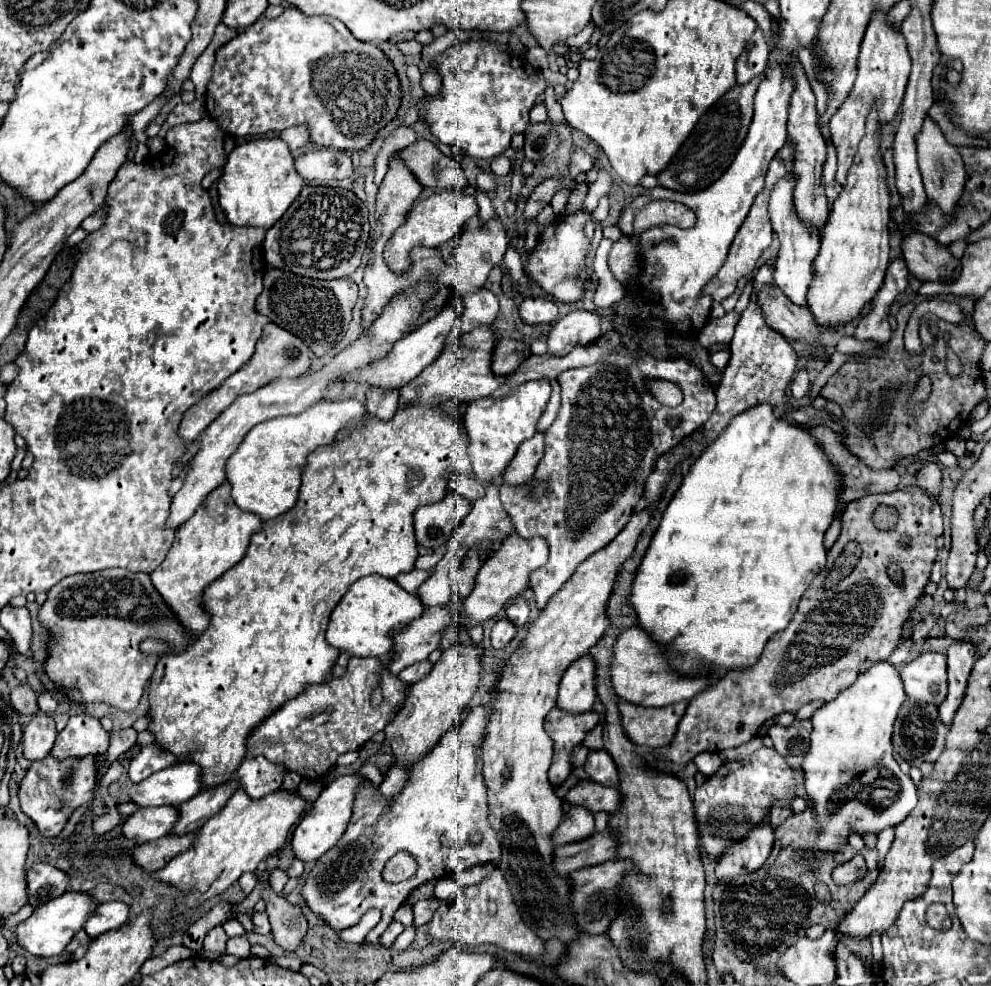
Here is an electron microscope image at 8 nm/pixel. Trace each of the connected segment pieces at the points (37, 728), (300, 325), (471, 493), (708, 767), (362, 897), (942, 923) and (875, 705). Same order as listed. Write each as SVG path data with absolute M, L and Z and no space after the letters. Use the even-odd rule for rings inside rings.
M38 712L28 726L24 728L22 734L22 744L24 744L24 758L34 762L42 760L50 754L52 746L56 740L56 728L54 728L54 718L50 714Z
M270 268L264 274L264 290L256 300L256 310L268 316L274 324L296 334L316 356L322 356L346 334L356 300L358 284L350 278L314 280L296 276L288 270Z
M454 474L450 478L450 490L458 492L460 496L464 496L466 500L470 502L476 502L484 496L486 492L486 486L482 486L478 480L474 478L468 478L468 476L462 476L462 474Z
M704 752L702 756L696 756L694 758L694 764L696 764L696 768L704 774L704 776L710 776L712 772L716 772L720 766L722 766L722 760L720 760L720 756L716 754L716 752Z
M508 658L496 670L494 688L488 692L488 700L470 708L464 722L458 728L452 728L438 746L414 766L406 788L394 802L388 804L370 782L366 782L358 792L348 830L338 844L316 862L302 890L310 910L332 928L350 928L364 912L376 908L382 912L382 920L374 930L370 930L366 942L378 944L380 936L390 926L394 912L414 888L428 880L438 880L444 874L464 872L470 866L496 862L500 858L500 844L486 820L488 800L482 766L478 764L478 744L482 744L482 738L486 736L492 716L490 702L498 698L498 682L506 664ZM442 832L450 836L450 846L440 844ZM474 832L482 834L482 842L478 846L470 844L470 834ZM400 850L410 852L418 860L418 872L404 882L390 884L382 878L382 870L384 864Z
M936 904L936 906L928 908L926 922L934 930L948 930L950 928L950 916L948 916L948 912L946 912L946 908L942 904Z
M880 660L810 718L814 730L802 768L806 772L806 794L812 798L812 810L822 830L816 842L818 850L836 852L848 838L850 828L858 834L878 834L888 826L896 826L916 806L916 786L900 772L892 756L894 720L904 702L906 692L900 670ZM870 770L878 770L878 776L862 784L860 776Z

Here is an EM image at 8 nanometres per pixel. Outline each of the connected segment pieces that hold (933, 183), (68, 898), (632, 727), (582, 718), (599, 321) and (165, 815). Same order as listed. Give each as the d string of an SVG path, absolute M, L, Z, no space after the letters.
M926 116L926 120L924 120L924 126L922 126L920 134L916 136L916 144L918 144L918 166L922 172L928 200L932 204L936 204L944 214L954 214L956 204L958 204L962 190L964 190L964 180L966 180L962 156L958 154L956 146L950 146L946 142L942 130L938 128L938 124L930 116Z
M64 892L62 896L38 906L38 910L24 922L16 926L16 942L26 948L30 954L40 958L60 956L76 932L86 924L90 916L94 916L100 902L88 892Z
M626 700L618 702L622 724L626 734L638 746L658 750L670 744L678 724L688 708L688 702L676 702L664 708L644 708L640 704L630 704Z
M554 708L546 716L544 730L554 742L554 760L550 766L550 784L560 786L568 774L572 772L570 756L578 744L586 738L586 734L598 724L600 714L590 710L582 714L570 714L566 710Z
M572 310L562 316L548 334L548 354L564 356L576 344L588 344L600 338L604 316L596 310Z
M158 806L158 808L138 808L124 824L124 832L130 840L144 844L150 840L158 840L174 828L178 822L178 808L174 806Z

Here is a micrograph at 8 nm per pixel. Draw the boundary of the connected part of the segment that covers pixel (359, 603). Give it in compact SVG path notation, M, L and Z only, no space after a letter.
M382 576L360 578L350 586L344 598L338 602L330 616L330 624L326 630L326 640L338 650L348 652L358 658L380 658L384 660L394 648L394 632L404 630L412 620L422 616L424 604L418 596L408 594L394 580Z

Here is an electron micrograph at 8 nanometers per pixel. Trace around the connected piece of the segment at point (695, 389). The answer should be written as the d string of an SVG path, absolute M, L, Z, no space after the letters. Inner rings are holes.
M612 354L612 356L600 360L600 362L594 364L594 366L582 366L582 368L576 368L576 370L572 368L572 370L562 372L562 376L558 376L558 384L562 386L562 408L560 408L560 412L558 412L554 424L552 424L552 426L548 428L548 432L546 432L546 452L544 452L544 458L540 460L538 470L536 470L536 474L534 474L534 480L550 480L550 492L548 492L544 498L540 498L540 500L528 500L528 498L526 498L526 492L516 492L516 488L510 486L510 484L506 484L506 482L500 486L500 500L502 500L502 506L504 506L504 510L510 514L516 532L518 532L522 538L544 536L544 538L548 540L548 546L550 546L550 560L548 560L548 564L542 566L542 568L538 568L538 570L532 572L532 576L530 576L530 588L534 590L536 606L538 606L540 612L546 608L548 600L570 580L570 576L576 572L576 568L578 568L588 556L592 556L594 552L598 552L600 548L604 548L604 546L628 524L628 520L630 520L634 508L638 506L638 500L642 498L646 480L648 480L648 476L650 476L650 472L652 472L652 468L654 468L654 464L656 464L656 456L658 456L660 452L668 452L668 450L674 448L682 438L686 438L686 436L690 436L694 430L698 430L698 428L710 418L710 414L712 414L714 408L716 408L714 386L708 382L708 378L706 378L694 364L690 364L686 358L680 358L680 356L672 356L672 358L668 358L668 360L658 360L658 358L650 356L650 354L646 354L642 360L636 362L636 360L632 360L628 354ZM642 378L660 378L660 380L670 380L670 382L678 384L678 386L682 388L682 392L684 392L684 402L682 402L678 408L668 408L668 406L658 404L658 402L644 390ZM680 414L682 414L680 424L678 424L678 426L670 426L668 418L670 418L670 416L680 416Z

